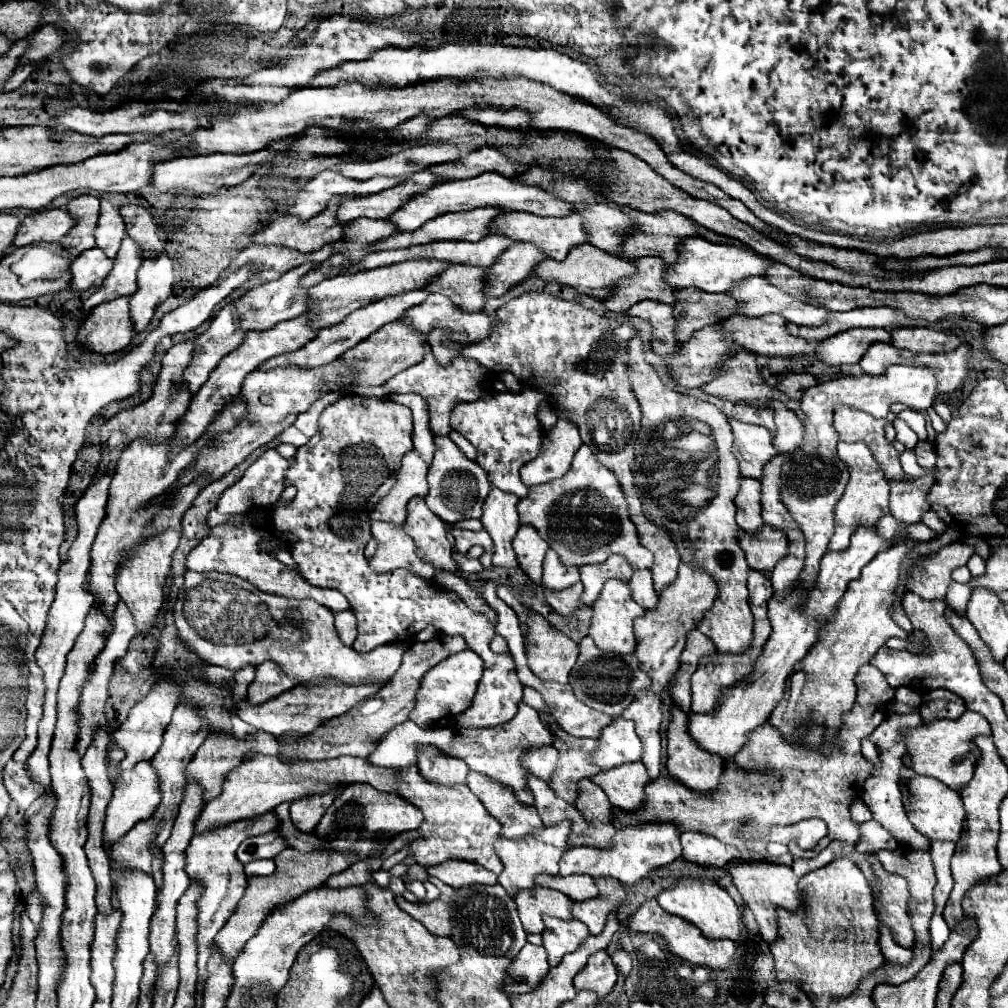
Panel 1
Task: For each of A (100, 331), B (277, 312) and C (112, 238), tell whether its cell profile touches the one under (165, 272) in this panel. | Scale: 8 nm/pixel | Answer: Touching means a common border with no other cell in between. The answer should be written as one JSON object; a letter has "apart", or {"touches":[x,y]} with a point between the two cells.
{"A":{"touches":[129,315]},"B":"apart","C":"apart"}

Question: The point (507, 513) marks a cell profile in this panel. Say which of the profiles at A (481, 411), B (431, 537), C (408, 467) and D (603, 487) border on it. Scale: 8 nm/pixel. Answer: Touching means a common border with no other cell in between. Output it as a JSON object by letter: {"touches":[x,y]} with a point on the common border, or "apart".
{"A":{"touches":[505,491]},"B":"apart","C":"apart","D":{"touches":[517,512]}}

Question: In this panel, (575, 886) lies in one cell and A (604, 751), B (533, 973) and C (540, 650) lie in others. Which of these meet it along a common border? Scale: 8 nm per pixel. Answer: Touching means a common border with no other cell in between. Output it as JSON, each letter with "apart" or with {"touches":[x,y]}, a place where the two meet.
{"A":"apart","B":"apart","C":"apart"}

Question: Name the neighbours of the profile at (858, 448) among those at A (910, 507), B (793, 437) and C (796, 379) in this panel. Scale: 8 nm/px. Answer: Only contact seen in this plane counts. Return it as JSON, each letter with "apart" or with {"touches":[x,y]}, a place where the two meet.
{"A":{"touches":[888,496]},"B":"apart","C":"apart"}

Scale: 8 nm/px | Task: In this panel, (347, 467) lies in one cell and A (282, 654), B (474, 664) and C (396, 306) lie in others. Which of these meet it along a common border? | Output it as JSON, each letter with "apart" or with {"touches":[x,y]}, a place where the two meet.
{"A":{"touches":[374,648]},"B":{"touches":[479,679]},"C":"apart"}

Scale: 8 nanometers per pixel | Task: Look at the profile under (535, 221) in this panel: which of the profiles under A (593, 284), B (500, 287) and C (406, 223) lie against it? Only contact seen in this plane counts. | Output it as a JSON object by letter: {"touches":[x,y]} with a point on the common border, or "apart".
{"A":{"touches":[567,253]},"B":{"touches":[533,244]},"C":{"touches":[537,214]}}

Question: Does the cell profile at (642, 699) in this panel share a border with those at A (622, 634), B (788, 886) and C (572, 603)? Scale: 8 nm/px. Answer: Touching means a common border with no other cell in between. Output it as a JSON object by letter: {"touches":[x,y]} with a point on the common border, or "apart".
{"A":"apart","B":"apart","C":"apart"}

